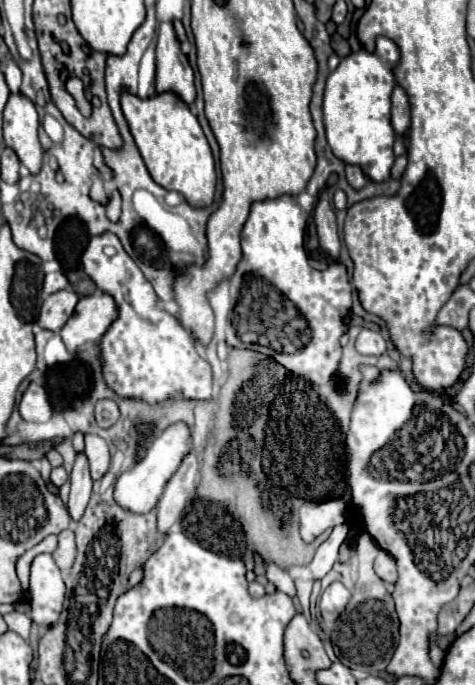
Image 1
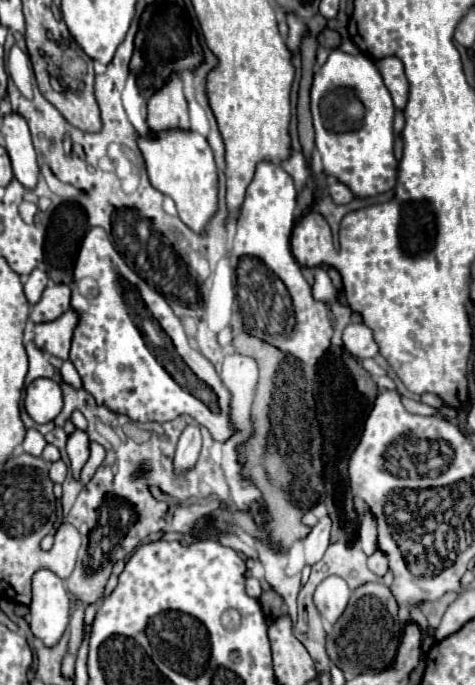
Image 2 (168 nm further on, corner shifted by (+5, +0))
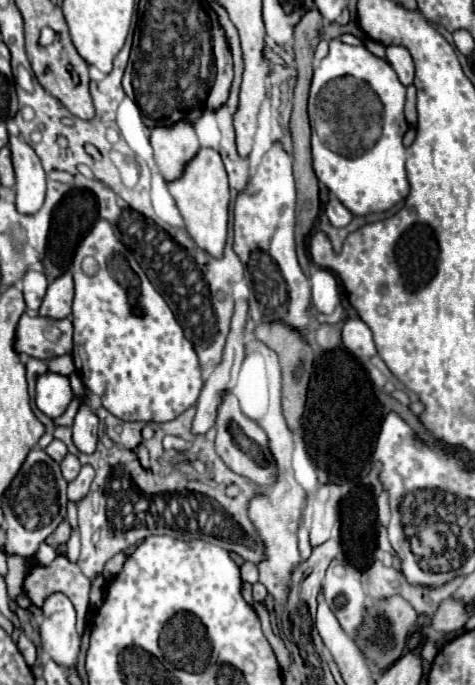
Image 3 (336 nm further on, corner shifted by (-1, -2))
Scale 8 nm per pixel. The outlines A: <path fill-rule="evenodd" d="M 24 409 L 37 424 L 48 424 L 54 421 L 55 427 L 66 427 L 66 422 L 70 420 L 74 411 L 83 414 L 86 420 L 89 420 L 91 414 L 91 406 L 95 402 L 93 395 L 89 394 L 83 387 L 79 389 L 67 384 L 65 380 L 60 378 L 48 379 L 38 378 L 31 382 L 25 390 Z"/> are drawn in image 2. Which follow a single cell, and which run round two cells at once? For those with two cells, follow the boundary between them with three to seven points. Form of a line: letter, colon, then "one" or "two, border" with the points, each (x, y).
A: two, border (57, 378), (57, 385), (60, 388), (63, 404), (54, 420)

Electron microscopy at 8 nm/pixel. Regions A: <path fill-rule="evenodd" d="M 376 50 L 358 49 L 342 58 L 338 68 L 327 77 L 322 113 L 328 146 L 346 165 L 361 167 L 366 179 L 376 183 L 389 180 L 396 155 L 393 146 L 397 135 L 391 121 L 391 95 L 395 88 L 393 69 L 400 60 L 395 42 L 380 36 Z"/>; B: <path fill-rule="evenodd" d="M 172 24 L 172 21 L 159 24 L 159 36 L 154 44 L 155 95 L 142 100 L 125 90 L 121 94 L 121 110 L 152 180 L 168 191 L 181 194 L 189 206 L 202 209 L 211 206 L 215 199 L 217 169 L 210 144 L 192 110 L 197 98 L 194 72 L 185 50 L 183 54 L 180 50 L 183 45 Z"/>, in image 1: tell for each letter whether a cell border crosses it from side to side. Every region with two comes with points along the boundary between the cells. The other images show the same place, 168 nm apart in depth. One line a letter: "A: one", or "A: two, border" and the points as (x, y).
A: one
B: two, border (155, 94), (170, 91), (175, 93), (191, 108)

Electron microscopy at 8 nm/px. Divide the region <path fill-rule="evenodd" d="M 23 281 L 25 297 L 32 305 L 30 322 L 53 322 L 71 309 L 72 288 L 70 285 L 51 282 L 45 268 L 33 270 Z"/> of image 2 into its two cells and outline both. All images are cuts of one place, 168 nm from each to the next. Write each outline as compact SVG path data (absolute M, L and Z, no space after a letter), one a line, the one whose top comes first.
M41 267L33 270L29 277L23 278L24 281L24 294L29 300L31 305L34 305L40 300L43 295L43 291L50 285L51 280L48 278L48 274L45 268Z
M53 283L47 285L40 300L30 310L29 320L34 324L53 322L71 309L72 288L70 285Z

